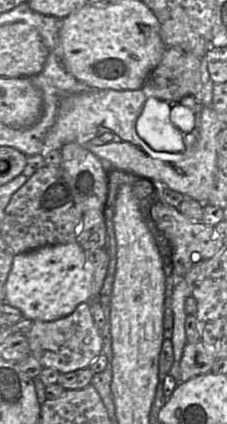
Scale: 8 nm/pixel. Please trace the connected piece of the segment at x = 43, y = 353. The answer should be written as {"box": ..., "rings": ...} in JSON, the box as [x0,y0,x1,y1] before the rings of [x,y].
{"box":[28,302,103,373],"rings":[[[88,302],[79,304],[68,316],[54,321],[33,321],[28,334],[31,355],[43,368],[51,368],[59,373],[69,373],[88,368],[102,354],[103,340],[96,328],[91,306]]]}

